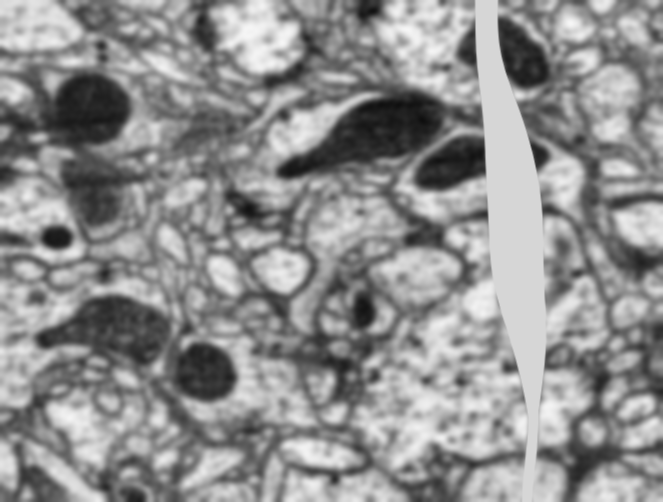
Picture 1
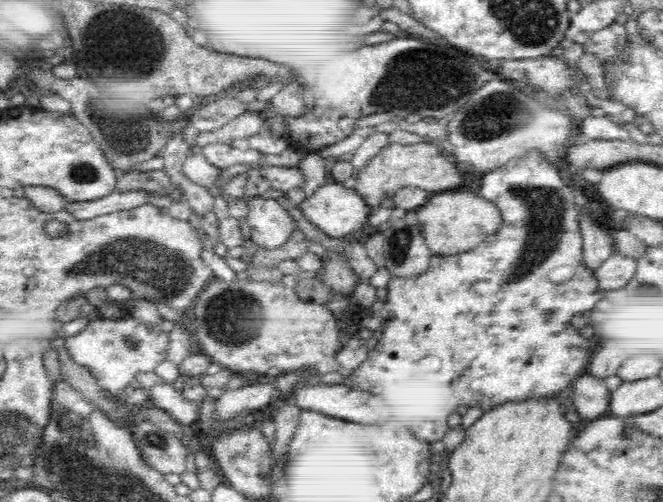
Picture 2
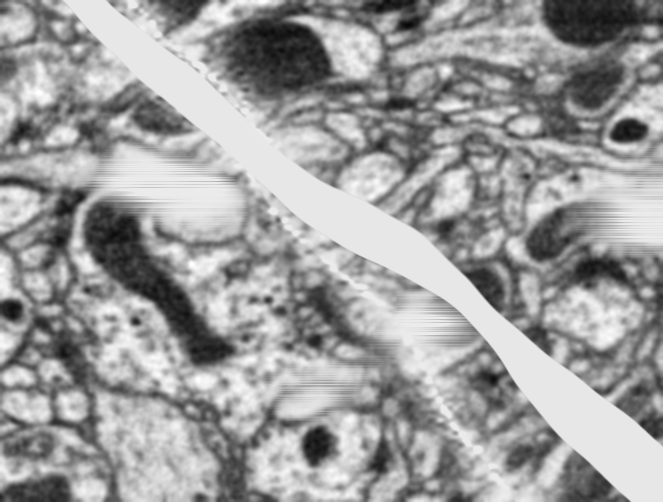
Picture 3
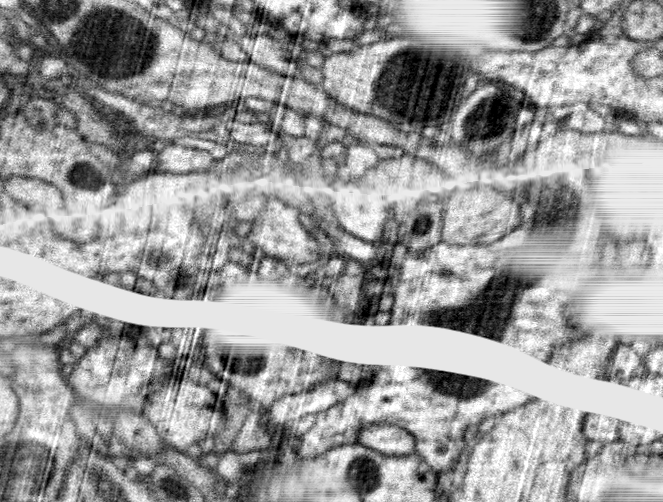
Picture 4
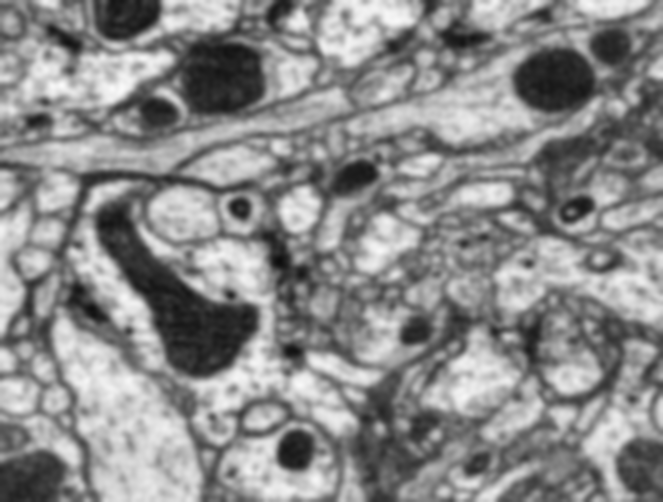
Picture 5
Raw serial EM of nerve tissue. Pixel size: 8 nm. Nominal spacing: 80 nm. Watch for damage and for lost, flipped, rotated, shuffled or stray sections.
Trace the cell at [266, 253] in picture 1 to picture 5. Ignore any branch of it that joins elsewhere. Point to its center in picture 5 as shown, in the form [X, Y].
[298, 209]

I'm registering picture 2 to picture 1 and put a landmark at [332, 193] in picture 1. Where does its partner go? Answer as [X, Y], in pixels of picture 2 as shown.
[381, 140]

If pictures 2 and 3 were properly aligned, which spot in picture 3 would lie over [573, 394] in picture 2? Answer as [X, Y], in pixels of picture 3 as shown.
[92, 400]

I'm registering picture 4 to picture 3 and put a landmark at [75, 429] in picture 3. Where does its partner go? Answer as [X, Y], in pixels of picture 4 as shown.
[598, 449]

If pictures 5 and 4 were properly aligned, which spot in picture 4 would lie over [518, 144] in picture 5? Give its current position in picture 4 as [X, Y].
[148, 110]

